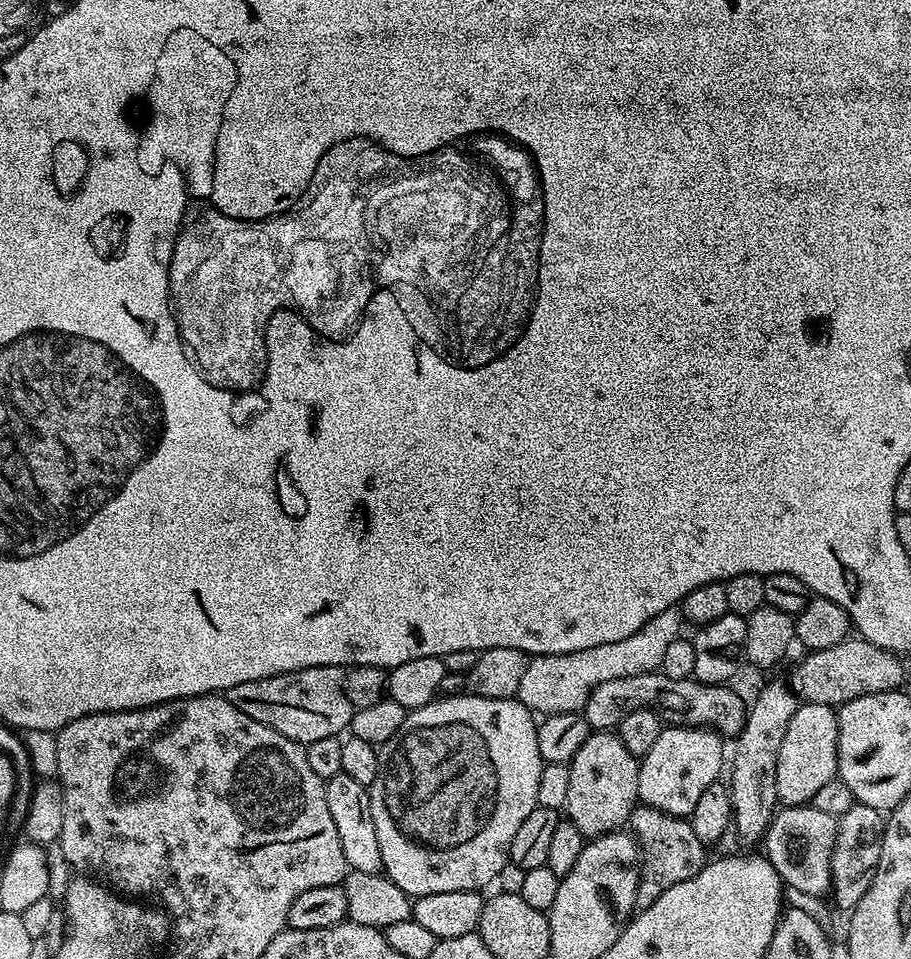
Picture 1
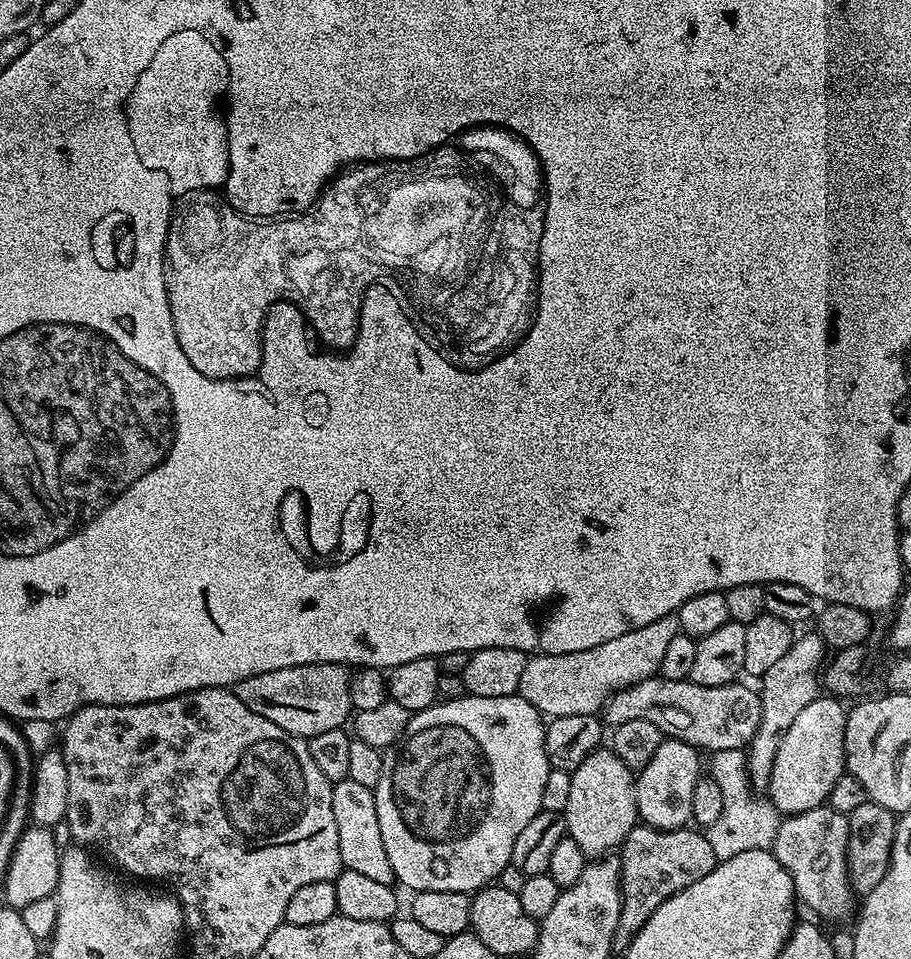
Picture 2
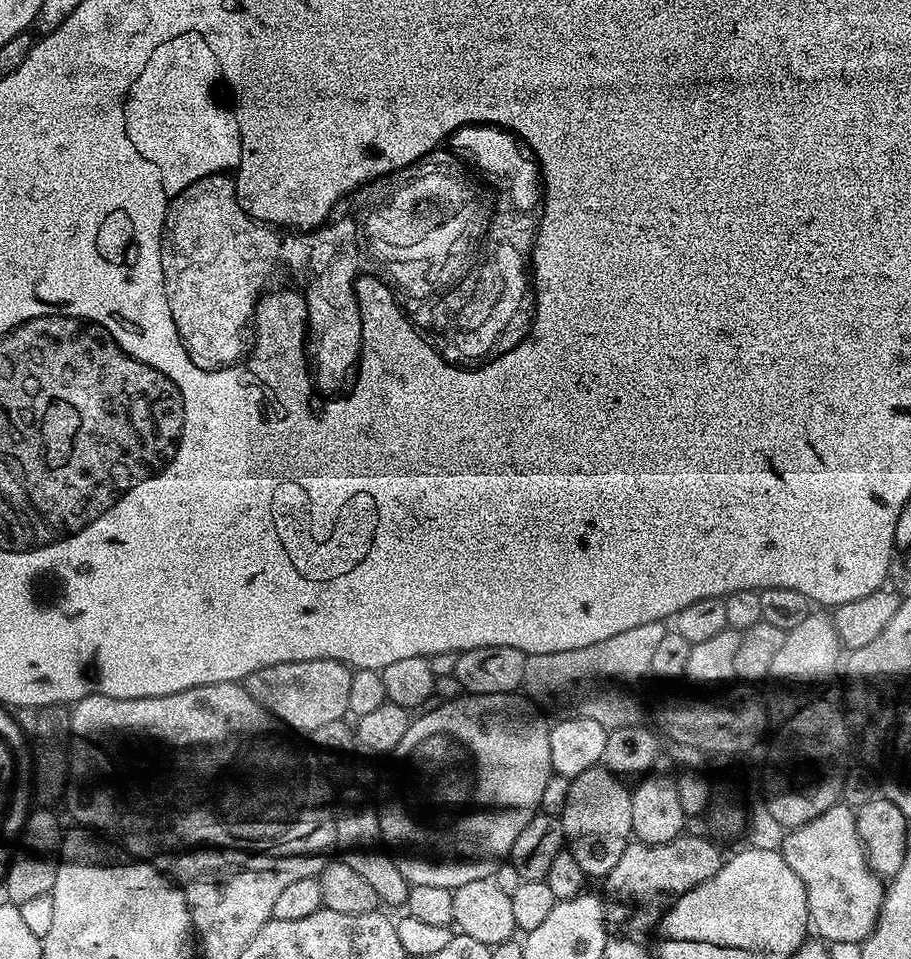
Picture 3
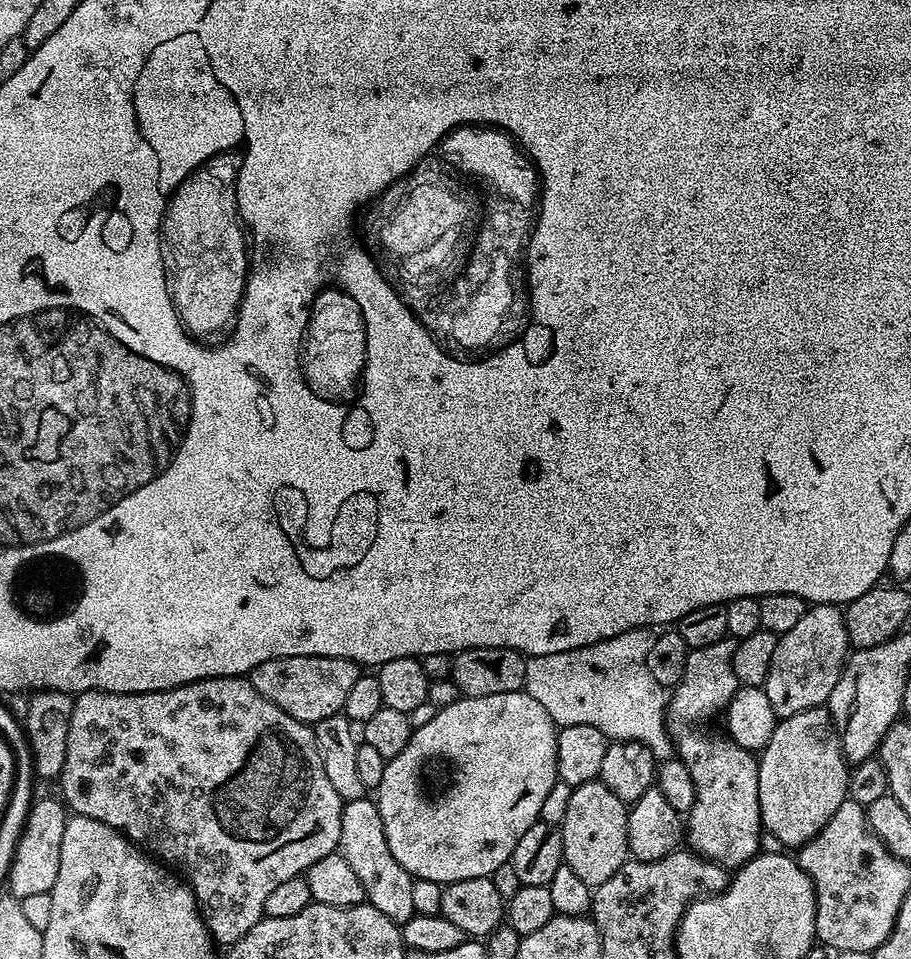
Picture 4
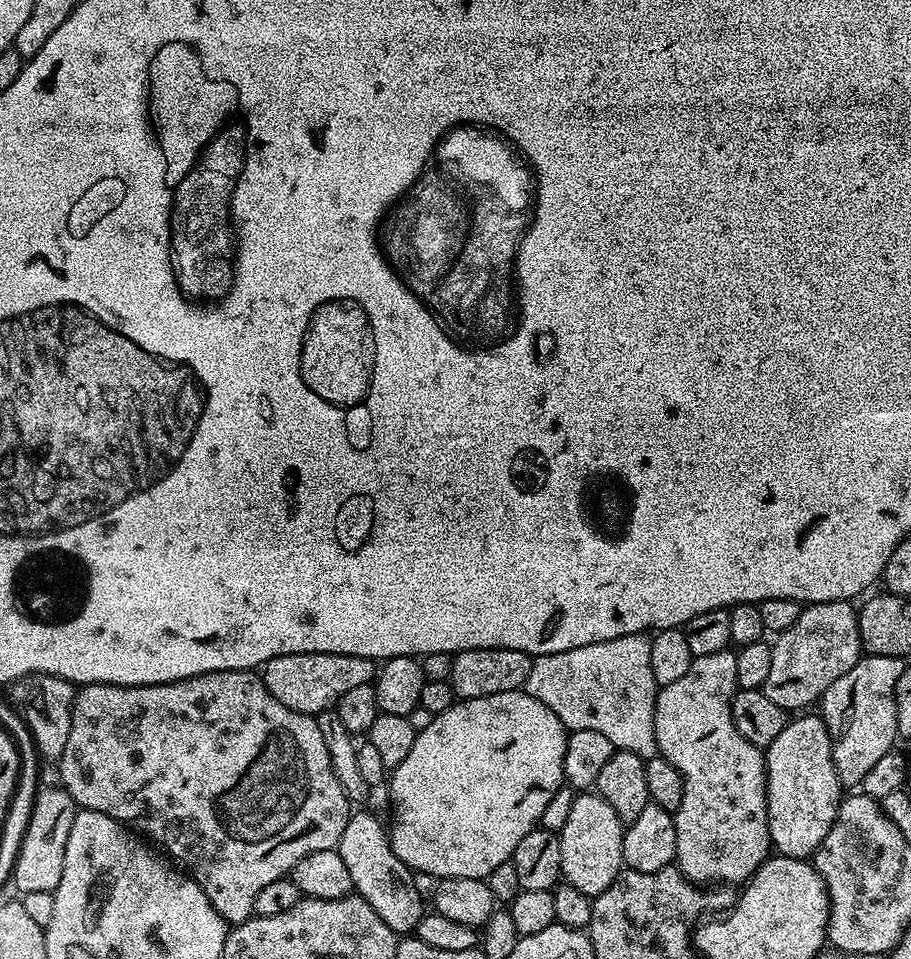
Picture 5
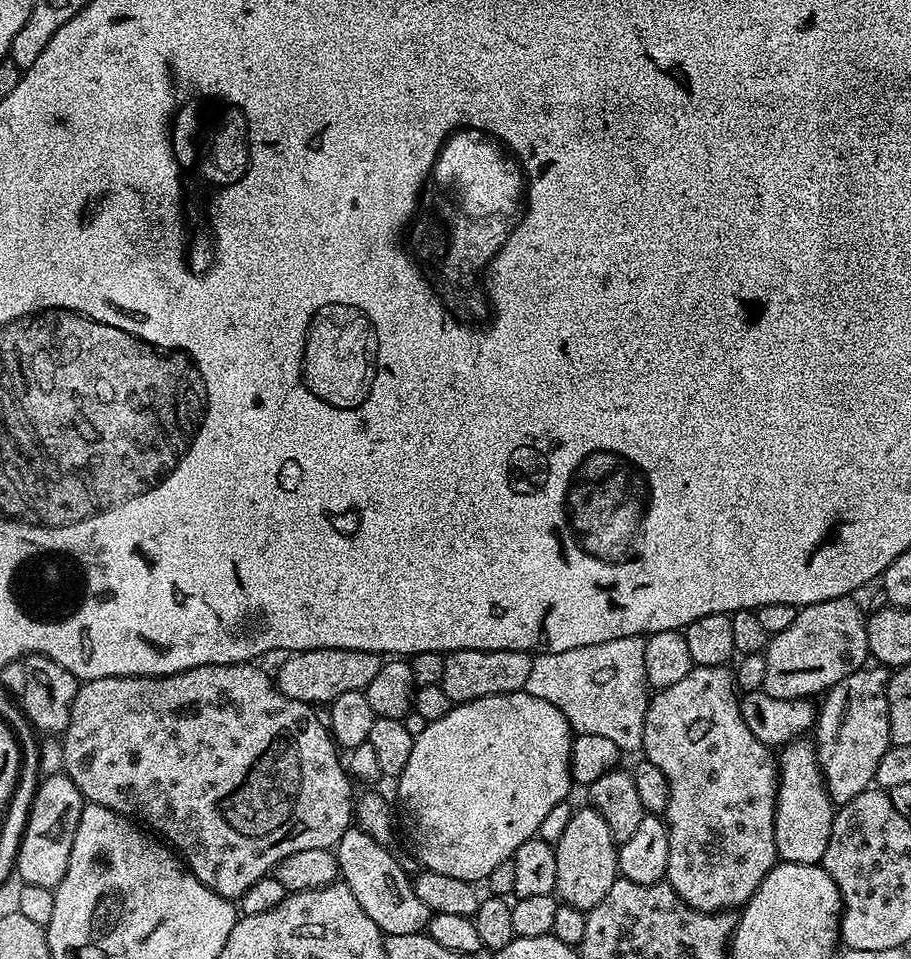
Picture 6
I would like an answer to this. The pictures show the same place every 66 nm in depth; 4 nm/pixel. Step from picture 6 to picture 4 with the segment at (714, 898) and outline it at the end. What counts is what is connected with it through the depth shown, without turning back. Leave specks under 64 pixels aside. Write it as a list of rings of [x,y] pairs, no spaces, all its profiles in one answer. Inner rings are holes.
[[[725,638],[714,642],[714,646],[691,649],[686,658],[686,670],[682,678],[671,689],[670,699],[666,704],[666,716],[676,724],[696,724],[703,716],[712,716],[727,706],[738,687],[734,678],[734,650],[737,641]],[[684,728],[680,733],[675,733],[674,752],[686,770],[690,770],[690,778],[694,780],[694,802],[686,814],[687,847],[705,860],[713,860],[723,868],[735,870],[762,848],[758,760],[742,746],[720,736],[699,732],[696,728]]]

